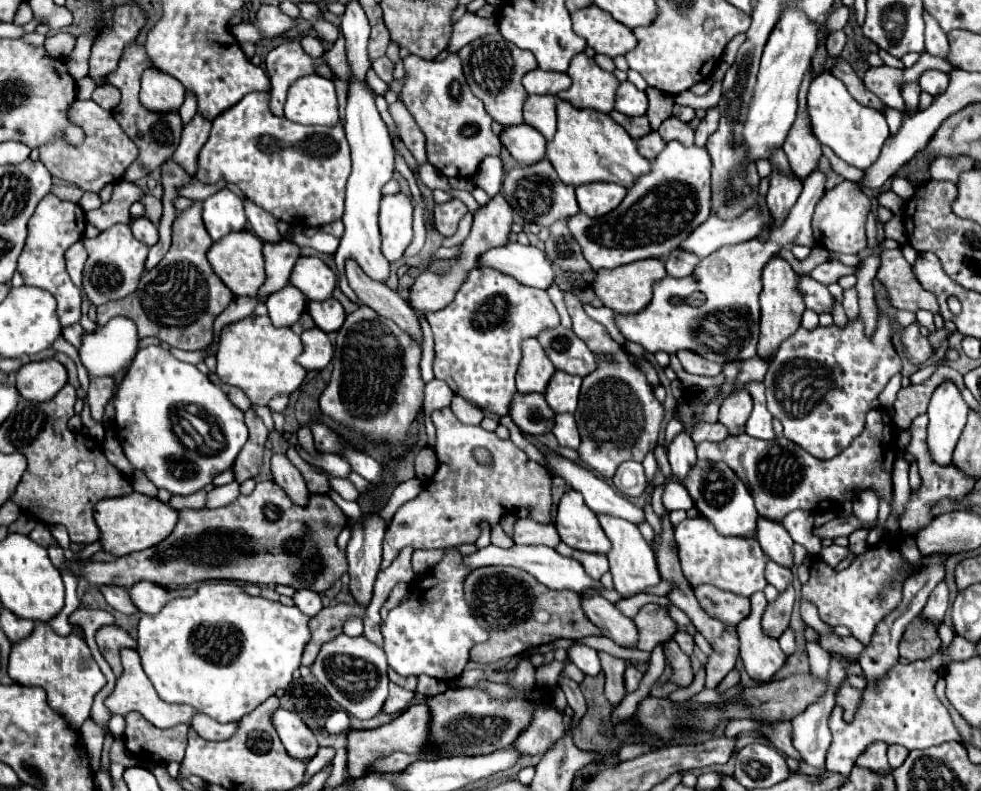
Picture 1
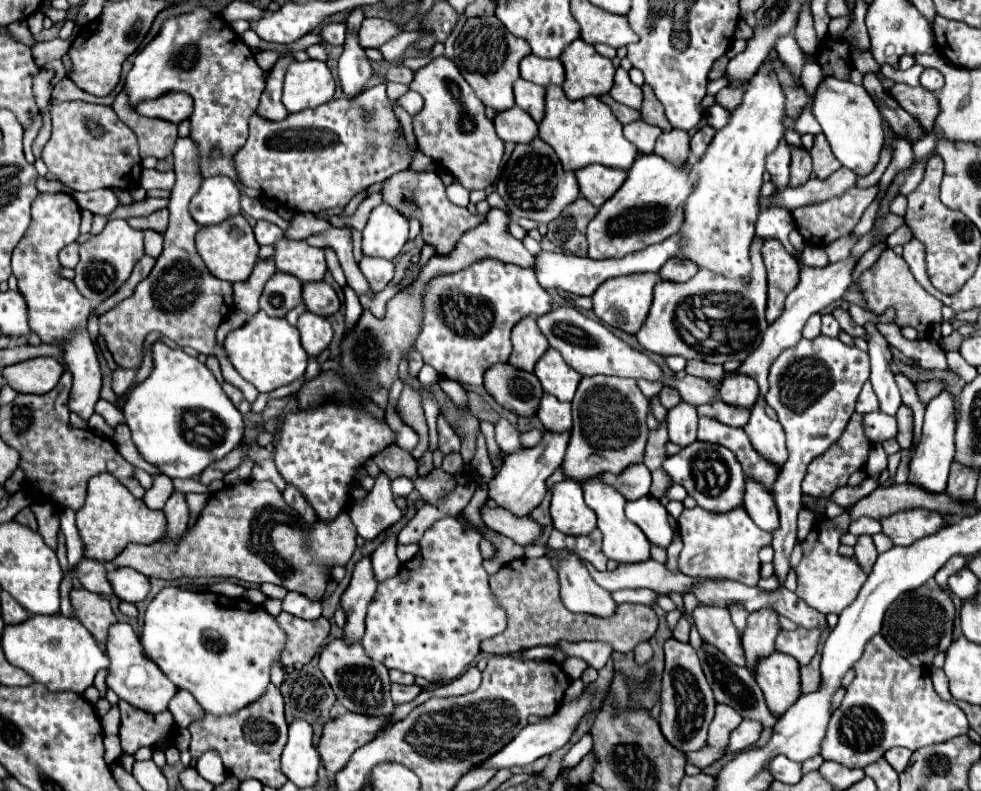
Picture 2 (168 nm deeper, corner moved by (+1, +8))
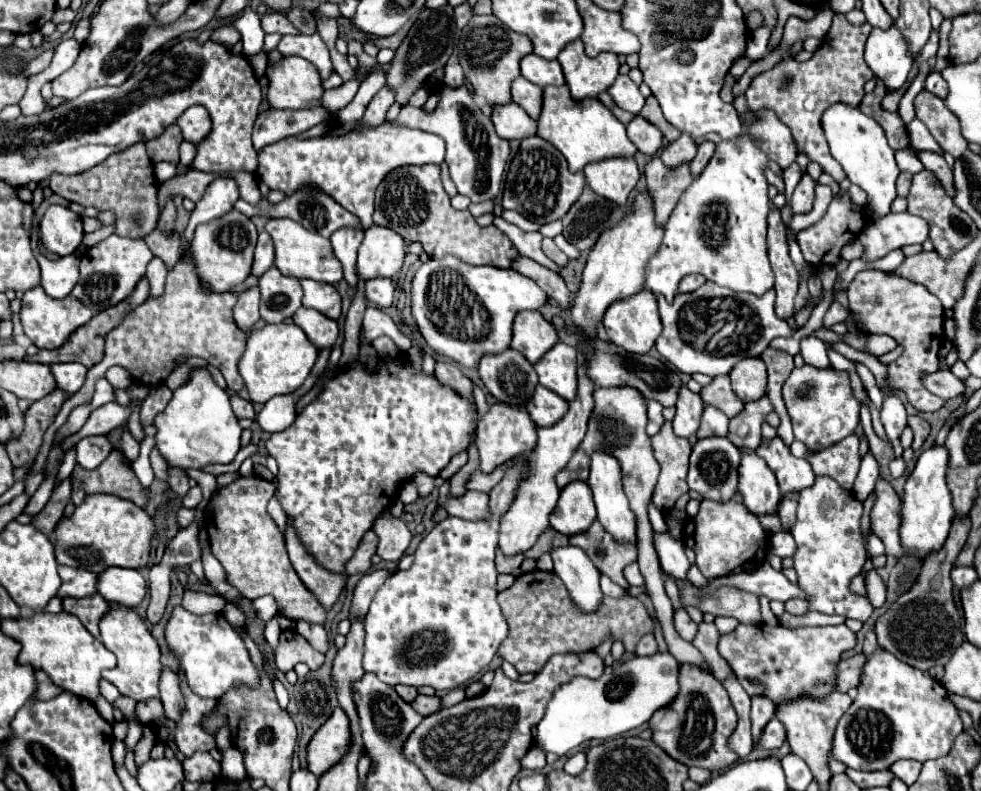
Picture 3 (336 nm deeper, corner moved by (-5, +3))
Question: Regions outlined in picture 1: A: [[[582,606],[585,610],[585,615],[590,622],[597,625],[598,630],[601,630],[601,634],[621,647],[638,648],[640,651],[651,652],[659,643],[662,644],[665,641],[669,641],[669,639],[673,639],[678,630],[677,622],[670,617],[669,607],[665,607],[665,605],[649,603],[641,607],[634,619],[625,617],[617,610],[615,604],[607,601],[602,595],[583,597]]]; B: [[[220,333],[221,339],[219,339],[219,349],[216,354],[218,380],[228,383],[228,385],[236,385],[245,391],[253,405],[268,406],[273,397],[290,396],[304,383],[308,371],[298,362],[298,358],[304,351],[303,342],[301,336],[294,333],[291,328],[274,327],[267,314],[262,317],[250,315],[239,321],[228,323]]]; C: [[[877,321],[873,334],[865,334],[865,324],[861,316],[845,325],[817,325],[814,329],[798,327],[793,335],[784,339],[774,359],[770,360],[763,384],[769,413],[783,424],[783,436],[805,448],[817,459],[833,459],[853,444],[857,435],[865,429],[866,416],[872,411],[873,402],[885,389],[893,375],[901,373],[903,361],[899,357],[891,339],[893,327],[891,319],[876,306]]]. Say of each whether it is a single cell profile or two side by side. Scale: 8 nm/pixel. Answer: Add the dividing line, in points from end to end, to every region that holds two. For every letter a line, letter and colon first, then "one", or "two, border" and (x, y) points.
A: two, border (634, 619), (633, 621), (639, 632), (637, 647)
B: one
C: one

